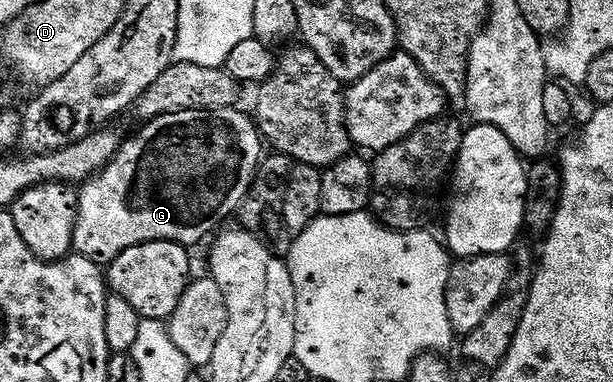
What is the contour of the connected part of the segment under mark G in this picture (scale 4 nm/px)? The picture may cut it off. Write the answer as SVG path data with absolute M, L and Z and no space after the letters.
M234 108L215 112L166 111L163 116L143 123L142 129L131 140L123 139L109 164L97 176L81 185L78 192L78 217L74 223L73 251L94 264L108 266L124 250L137 244L167 240L193 246L205 236L213 237L227 223L225 220L241 209L254 187L258 165L264 159L264 141L257 123L247 113L246 117L238 111Z

